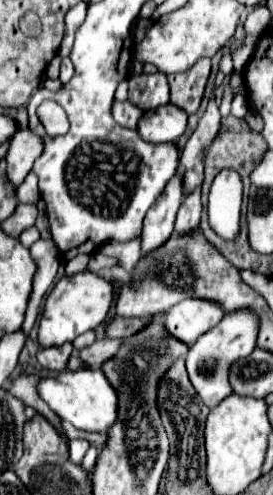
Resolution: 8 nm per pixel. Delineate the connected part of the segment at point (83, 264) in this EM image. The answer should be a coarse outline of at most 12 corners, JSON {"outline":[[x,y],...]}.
{"outline":[[77,255],[66,262],[65,274],[87,269],[89,255]]}

